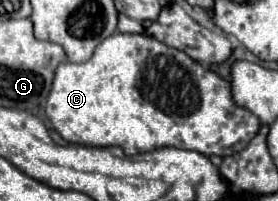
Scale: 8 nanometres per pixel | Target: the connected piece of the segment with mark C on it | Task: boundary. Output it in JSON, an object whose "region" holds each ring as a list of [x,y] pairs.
{"region":[[[113,33],[101,41],[93,57],[85,63],[63,61],[53,77],[53,87],[47,97],[45,113],[55,131],[69,143],[85,147],[117,145],[125,155],[155,151],[159,147],[177,147],[199,151],[203,155],[233,155],[249,145],[257,135],[261,121],[247,109],[233,103],[229,83],[217,73],[205,69],[179,49],[167,47],[149,35]]]}

